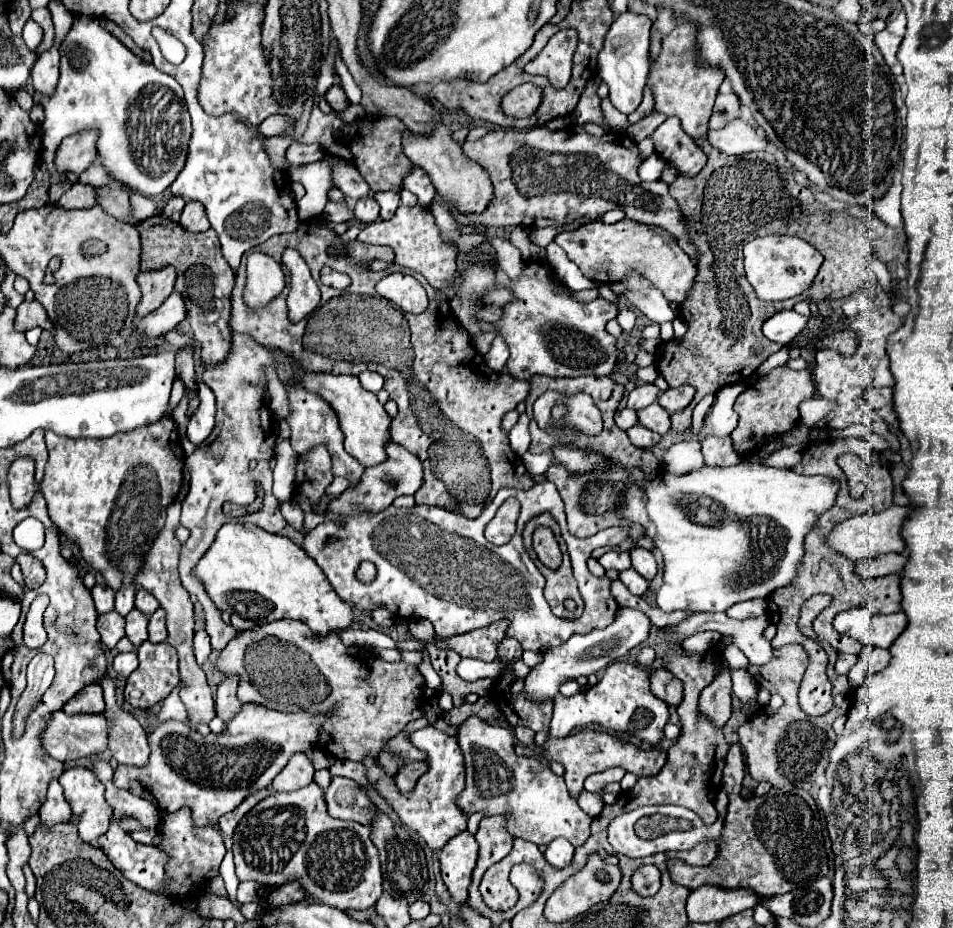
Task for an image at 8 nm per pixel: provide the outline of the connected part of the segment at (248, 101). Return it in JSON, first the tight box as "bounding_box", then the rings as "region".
{"bounding_box":[199,4,303,126],"region":[[[237,4],[235,18],[227,24],[213,24],[205,40],[205,62],[203,62],[203,80],[199,84],[199,102],[205,112],[219,116],[225,112],[239,114],[245,122],[259,126],[269,114],[287,114],[293,120],[301,116],[303,100],[289,110],[281,110],[271,98],[271,78],[267,68],[267,56],[261,48],[261,22],[263,6],[259,4]]]}

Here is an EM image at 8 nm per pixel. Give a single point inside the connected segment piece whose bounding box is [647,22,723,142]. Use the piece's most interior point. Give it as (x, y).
(681, 88)

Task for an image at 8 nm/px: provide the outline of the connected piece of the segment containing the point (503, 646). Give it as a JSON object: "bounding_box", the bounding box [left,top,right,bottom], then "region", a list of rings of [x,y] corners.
{"bounding_box":[497,638,523,662],"region":[[[505,638],[501,644],[499,644],[499,648],[497,648],[497,652],[499,652],[499,660],[501,662],[509,662],[509,660],[518,660],[522,657],[523,649],[519,642],[513,638]]]}

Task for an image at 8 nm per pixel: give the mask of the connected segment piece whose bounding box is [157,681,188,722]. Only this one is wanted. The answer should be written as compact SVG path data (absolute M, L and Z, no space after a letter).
M179 682L171 694L162 702L158 715L158 721L164 722L170 719L182 720L186 722L188 719L184 704L179 698L178 691L183 687L183 682Z

